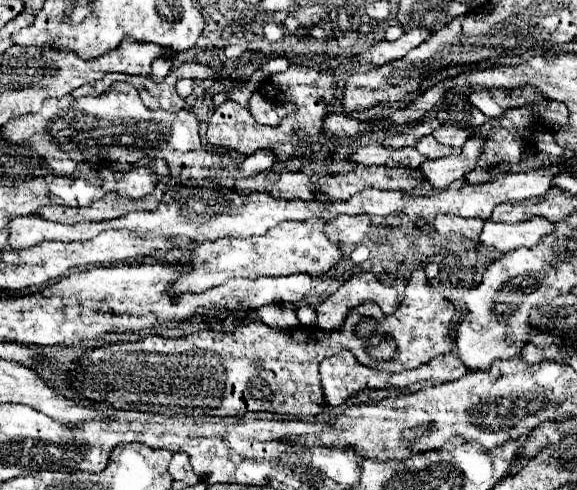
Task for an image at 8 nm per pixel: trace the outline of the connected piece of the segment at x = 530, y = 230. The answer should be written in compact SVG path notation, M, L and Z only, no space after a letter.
M486 218L478 240L486 246L494 246L498 252L508 252L520 246L532 248L540 242L542 236L550 232L552 232L552 222L544 218L532 218L518 224L500 224L494 222L492 218Z

